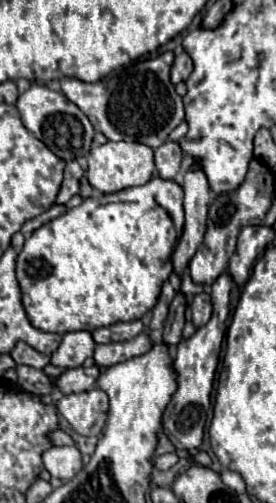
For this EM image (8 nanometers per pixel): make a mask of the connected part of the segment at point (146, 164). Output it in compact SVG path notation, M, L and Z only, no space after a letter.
M105 142L97 148L91 148L87 156L87 164L89 164L87 180L101 194L111 194L131 186L147 184L153 178L153 170L155 170L153 150L139 142Z

